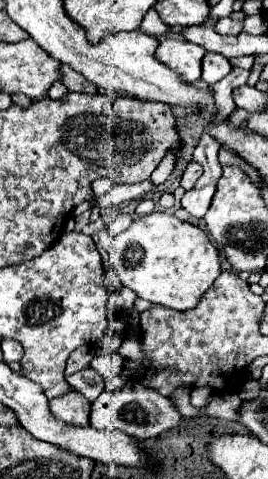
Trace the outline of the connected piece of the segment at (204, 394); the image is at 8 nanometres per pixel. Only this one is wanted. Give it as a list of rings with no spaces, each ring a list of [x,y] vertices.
[[[211,387],[194,388],[190,393],[190,403],[196,408],[201,408],[212,400],[213,394]]]

